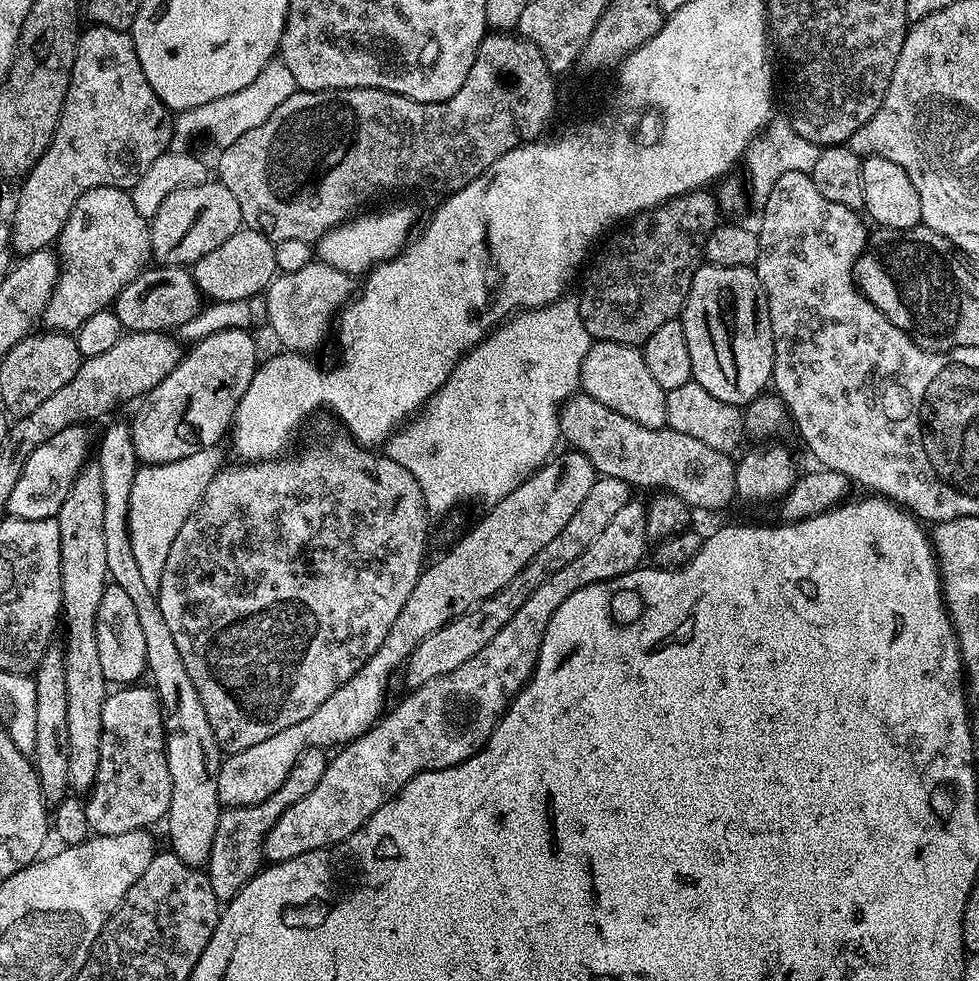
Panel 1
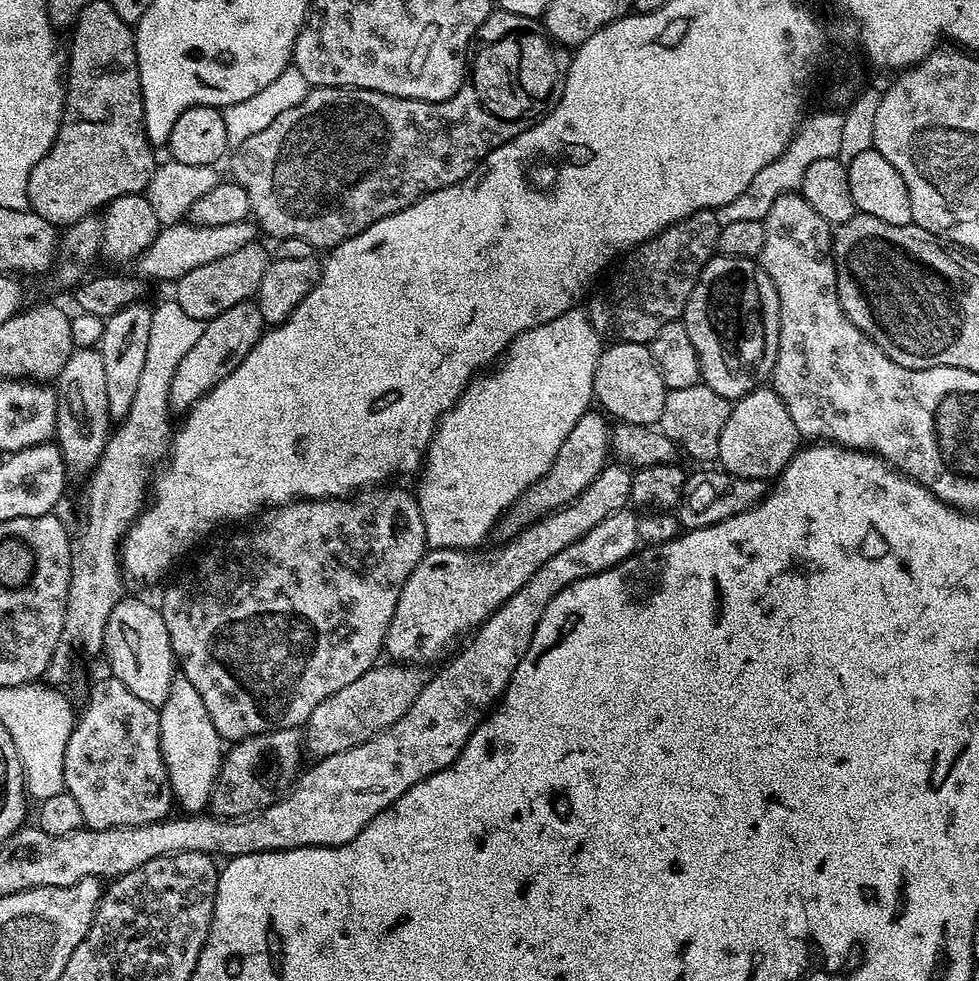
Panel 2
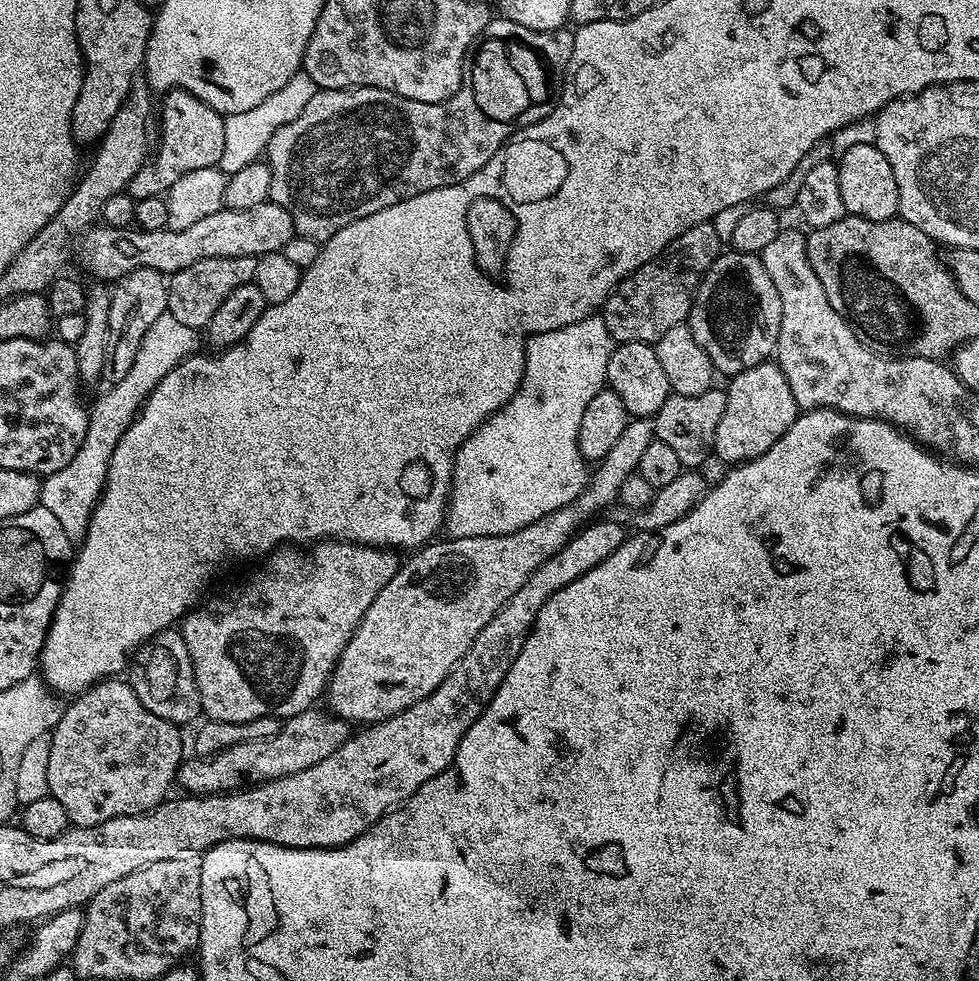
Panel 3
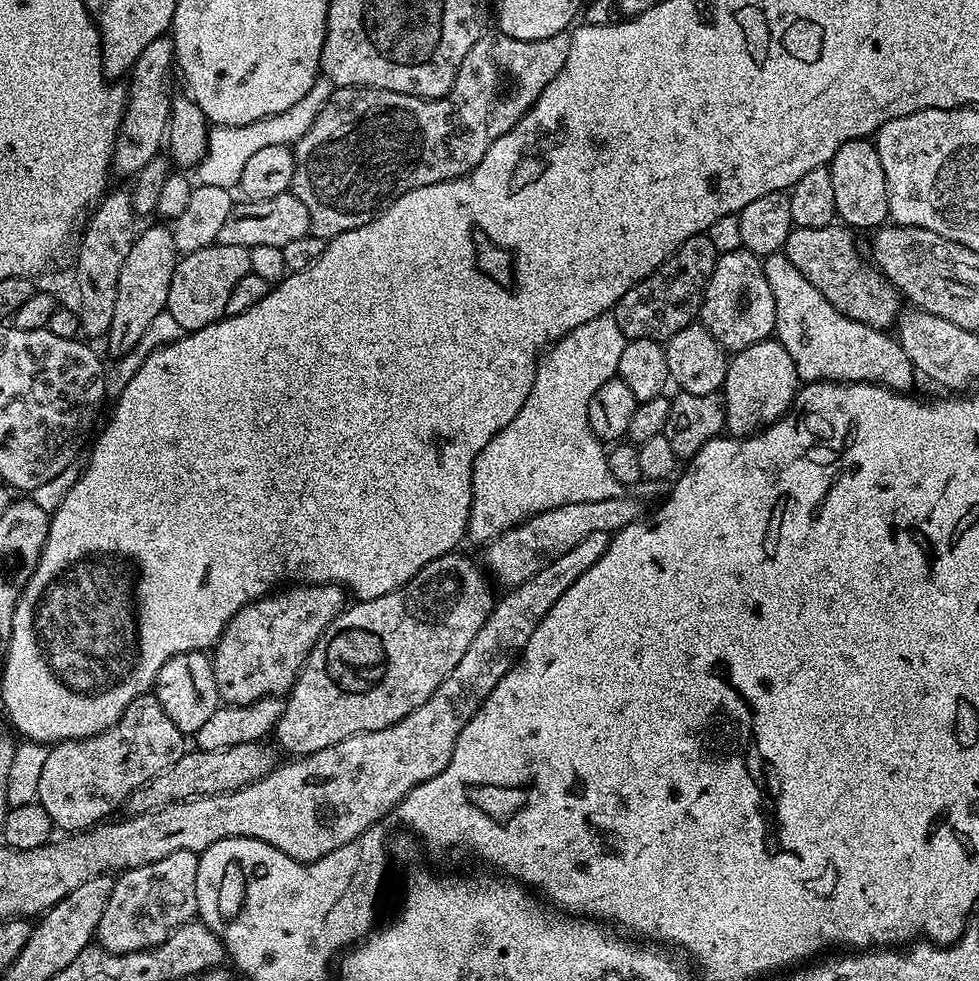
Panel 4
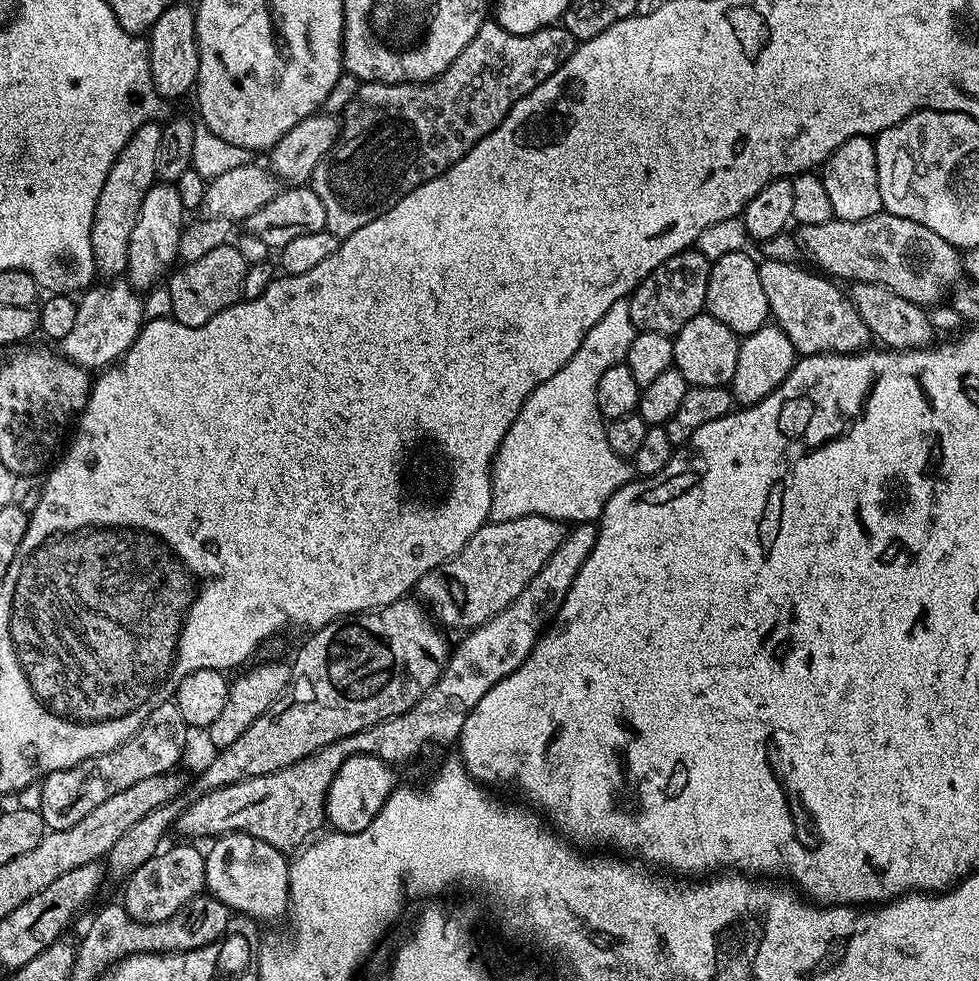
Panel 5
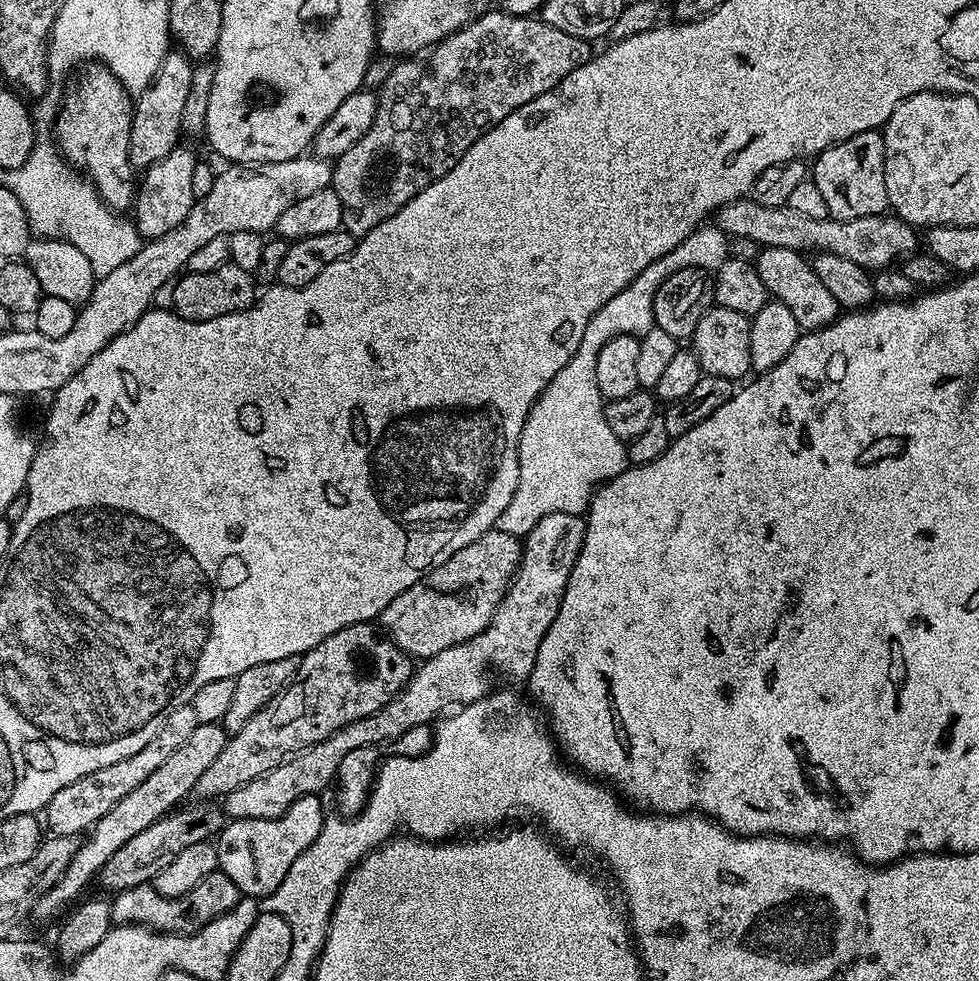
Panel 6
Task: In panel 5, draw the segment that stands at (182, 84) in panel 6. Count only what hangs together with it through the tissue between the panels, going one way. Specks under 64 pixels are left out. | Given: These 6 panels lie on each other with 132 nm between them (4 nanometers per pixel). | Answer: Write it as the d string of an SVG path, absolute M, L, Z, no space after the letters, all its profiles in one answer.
M146 122L122 146L122 154L110 166L110 174L106 174L106 186L102 186L102 194L98 198L98 206L94 212L92 223L92 249L96 259L96 270L104 278L120 278L128 271L128 247L130 246L130 234L134 230L134 222L138 222L138 210L142 210L142 198L157 183L156 167L158 166L158 146L162 143L162 127L156 122Z

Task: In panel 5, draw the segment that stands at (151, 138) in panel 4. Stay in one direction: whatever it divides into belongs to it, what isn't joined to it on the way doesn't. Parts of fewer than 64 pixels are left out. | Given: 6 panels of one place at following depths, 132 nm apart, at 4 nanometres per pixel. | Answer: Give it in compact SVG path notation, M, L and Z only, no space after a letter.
M173 2L169 8L162 10L162 14L158 17L158 22L154 22L154 26L147 33L148 41L148 57L150 58L150 74L152 81L156 87L157 97L168 100L176 100L179 96L184 96L193 91L198 78L198 42L196 41L196 14L191 3L180 4Z

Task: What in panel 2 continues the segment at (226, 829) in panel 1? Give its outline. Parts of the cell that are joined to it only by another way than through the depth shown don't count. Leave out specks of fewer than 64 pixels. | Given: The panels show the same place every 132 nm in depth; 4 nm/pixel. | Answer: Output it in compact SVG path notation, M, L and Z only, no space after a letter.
M280 728L277 732L263 732L245 740L235 741L232 748L223 753L220 761L220 773L216 776L216 785L212 791L210 808L221 818L247 818L256 815L264 808L282 799L285 792L296 783L301 771L300 759L306 756L304 734L300 728Z

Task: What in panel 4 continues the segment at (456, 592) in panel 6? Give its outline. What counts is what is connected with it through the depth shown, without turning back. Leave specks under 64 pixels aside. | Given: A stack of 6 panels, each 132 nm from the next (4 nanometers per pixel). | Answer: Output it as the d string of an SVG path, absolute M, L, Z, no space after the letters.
M625 494L614 498L602 498L602 502L570 502L554 510L539 512L522 523L515 524L510 530L489 542L483 549L483 563L486 568L488 563L487 571L497 585L505 584L503 587L511 590L534 578L538 570L546 570L546 566L550 566L554 558L562 558L562 554L574 550L574 546L578 546L578 542L583 542L589 534L615 534L630 526L635 520L641 519L646 509L639 503L643 504L635 495Z

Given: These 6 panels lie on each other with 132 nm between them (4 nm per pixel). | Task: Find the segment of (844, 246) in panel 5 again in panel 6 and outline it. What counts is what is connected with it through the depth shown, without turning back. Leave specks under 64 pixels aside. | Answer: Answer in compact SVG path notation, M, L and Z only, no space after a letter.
M741 198L722 206L719 212L715 213L714 224L724 231L725 236L733 240L754 238L754 242L765 248L782 246L786 250L801 254L838 254L838 258L850 258L850 262L858 262L858 266L869 270L891 269L897 262L915 253L918 248L917 229L892 214L853 220L823 220L805 218L803 214L798 214L798 210L787 206L762 206L751 198Z

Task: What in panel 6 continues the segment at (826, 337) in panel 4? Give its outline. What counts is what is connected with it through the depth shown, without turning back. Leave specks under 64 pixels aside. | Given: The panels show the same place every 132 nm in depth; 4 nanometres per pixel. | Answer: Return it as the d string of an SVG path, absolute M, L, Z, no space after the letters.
M782 246L761 247L754 263L758 270L758 278L762 278L769 297L782 302L782 306L790 309L790 314L794 314L800 329L824 328L841 315L842 309L834 294L830 294L830 290L822 286L818 274L814 274L811 263L801 253L786 250Z

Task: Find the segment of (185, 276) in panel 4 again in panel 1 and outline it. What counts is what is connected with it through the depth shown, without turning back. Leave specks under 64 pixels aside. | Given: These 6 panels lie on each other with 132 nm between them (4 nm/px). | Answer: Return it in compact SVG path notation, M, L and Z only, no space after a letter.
M247 226L241 227L239 232L230 234L218 250L210 250L202 259L197 260L190 268L192 277L205 297L210 296L211 301L229 304L235 300L251 301L265 291L268 285L276 279L276 246L267 240L257 229Z

